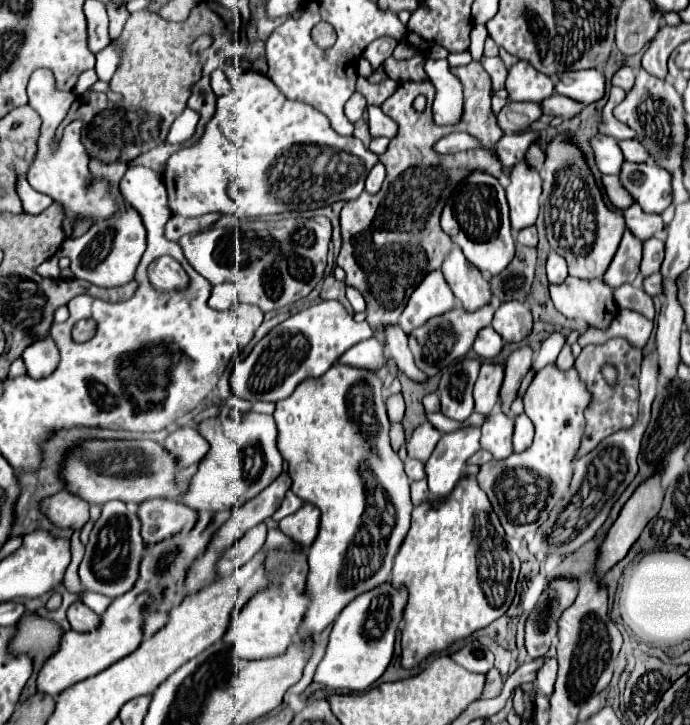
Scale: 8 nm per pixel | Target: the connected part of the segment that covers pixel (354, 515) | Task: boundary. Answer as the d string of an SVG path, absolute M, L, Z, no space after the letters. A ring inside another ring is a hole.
M336 362L324 376L304 380L292 396L276 402L274 420L278 426L276 446L290 466L288 474L292 478L292 492L320 508L320 530L314 544L308 548L310 572L306 594L310 604L298 632L298 640L314 640L356 596L388 582L394 556L410 528L410 512L414 508L410 502L410 480L404 474L402 460L388 440L390 420L378 372ZM376 518L396 518L396 524L388 526Z

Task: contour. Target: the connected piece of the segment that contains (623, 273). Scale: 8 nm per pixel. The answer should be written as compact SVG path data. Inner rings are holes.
M630 230L624 232L624 238L620 242L620 248L604 274L604 280L612 284L612 288L618 288L622 284L632 284L640 270L640 256L642 256L642 240L638 240Z

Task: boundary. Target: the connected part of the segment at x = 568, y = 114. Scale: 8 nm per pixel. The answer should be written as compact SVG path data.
M554 94L548 100L542 100L542 104L544 104L544 114L558 116L562 120L570 120L570 118L578 116L586 106L582 102L568 100L568 96L560 96L560 94Z

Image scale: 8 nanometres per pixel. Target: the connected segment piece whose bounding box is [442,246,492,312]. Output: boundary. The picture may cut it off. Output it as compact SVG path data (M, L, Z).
M454 246L448 254L448 260L442 264L442 272L466 312L476 312L492 302L490 282L478 268L472 268L472 264L468 264L458 246Z

